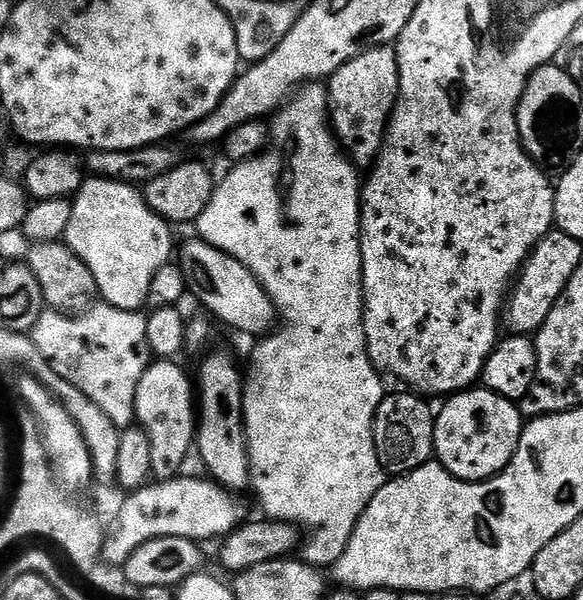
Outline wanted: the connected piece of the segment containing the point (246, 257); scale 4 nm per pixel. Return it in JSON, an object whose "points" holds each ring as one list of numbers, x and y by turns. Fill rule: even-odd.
{"points":[[311,83,309,85,303,85,277,113,273,114,272,120,269,122,270,126,270,142,268,148,259,153,258,156,252,158,250,161,240,161,233,166,234,169,226,178,219,180,214,187,214,194,212,199,208,203,208,207,204,207,204,211,199,215,196,228,198,228,197,236,201,240,207,241,212,247,216,247,220,251,224,251,228,255,232,255,232,259,240,259,240,263,244,263,244,267,248,267,248,271,252,271,252,275,256,275,256,279,264,287,266,294,274,300,274,308,277,316,280,318,286,326,275,328,273,331,265,334,261,338,262,341,254,349,254,354,250,357,250,373,245,374,244,388,242,390,242,423,246,427,246,450,250,456,250,484,253,492,258,492,258,501,262,504,262,509,267,518,271,521,283,521,284,523,292,523,305,530,304,537,300,546,301,560,306,564,314,566,316,569,325,570,327,567,332,567,340,559,340,555,344,555,344,547,348,547,348,539,352,539,352,531,356,527,356,523,360,519,360,515,364,515,364,511,368,507,368,503,372,503,372,499,376,495,376,491,380,491,380,487,385,485,388,477,384,472,380,459,376,455,376,447,374,446,374,416,376,411,380,407,382,398,386,396,388,389,387,386,382,386,384,381,383,374,379,373,375,369,372,362,370,362,370,356,366,350,366,336,364,335,364,315,362,314,362,244,358,236,360,235,360,219,362,218,362,202,360,200,360,177,358,181,359,170,356,168,353,161,342,152,338,138,334,135,334,130,330,128,330,99,328,96,328,89,325,84]]}

